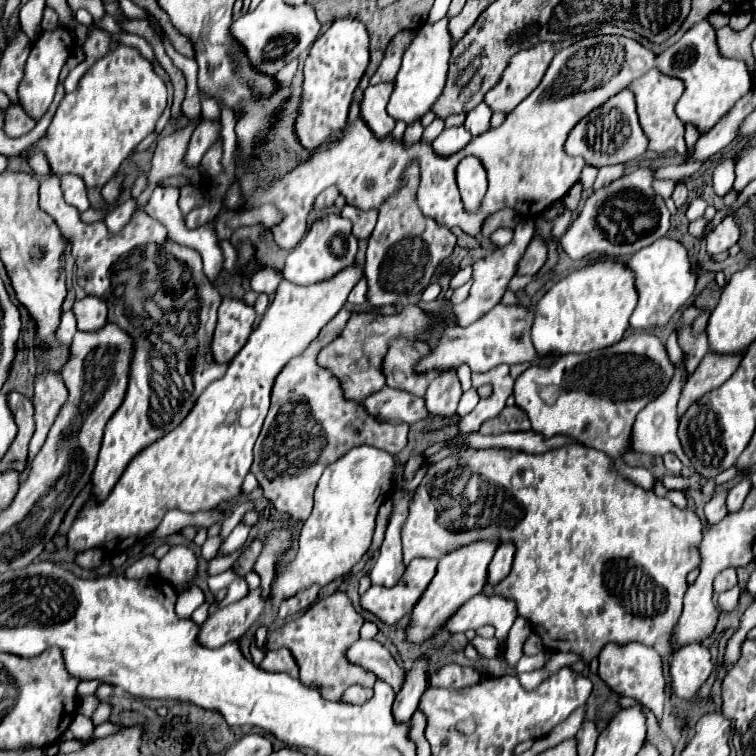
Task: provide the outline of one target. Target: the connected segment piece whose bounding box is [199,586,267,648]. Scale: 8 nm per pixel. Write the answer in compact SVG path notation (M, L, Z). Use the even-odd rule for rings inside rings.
M261 586L251 590L245 598L219 608L201 626L199 642L207 648L219 648L225 642L241 638L263 614L267 598L261 596Z

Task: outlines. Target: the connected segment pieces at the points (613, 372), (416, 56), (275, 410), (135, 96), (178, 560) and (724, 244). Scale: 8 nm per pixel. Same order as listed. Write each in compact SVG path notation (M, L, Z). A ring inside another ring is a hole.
M639 332L621 342L587 354L565 354L553 366L531 366L515 380L515 402L525 410L531 428L543 436L569 434L583 446L603 450L611 458L621 458L629 448L629 434L637 412L667 388L673 364L661 340ZM555 386L559 396L553 404L541 398L541 390Z
M443 18L435 24L425 24L409 48L405 50L401 70L395 78L395 88L387 106L387 112L393 120L403 120L407 124L417 122L427 110L431 110L433 102L439 98L443 86L445 86L445 76L449 68L449 56L451 56L451 34L447 30L449 18Z
M343 308L327 326L323 326L323 332L319 332L307 350L291 360L291 364L287 364L277 376L271 392L271 408L253 448L251 472L259 480L263 496L279 512L285 512L295 520L307 520L313 508L311 496L319 476L325 466L343 456L343 452L349 452L349 448L359 444L371 444L397 454L407 444L407 424L379 422L359 402L347 400L339 380L315 362L319 350L339 336L349 314L351 312Z
M119 46L93 64L75 92L65 94L45 136L19 156L25 160L33 150L41 150L53 174L73 172L85 180L87 188L101 188L115 176L135 146L155 130L157 120L167 108L167 98L167 84L155 74L151 62L137 48Z
M173 546L161 560L159 560L159 574L169 580L173 586L195 584L197 578L197 556L187 546Z
M727 216L721 224L715 226L715 230L707 236L707 252L709 254L721 254L727 252L733 244L737 244L741 236L741 230L737 226L737 222L733 220L733 216Z

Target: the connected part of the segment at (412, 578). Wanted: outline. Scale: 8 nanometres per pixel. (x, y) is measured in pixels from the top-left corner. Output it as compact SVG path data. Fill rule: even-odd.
M415 558L405 568L405 574L393 588L371 586L361 596L361 606L381 618L387 624L395 624L399 618L411 612L431 578L435 576L437 562L427 558Z

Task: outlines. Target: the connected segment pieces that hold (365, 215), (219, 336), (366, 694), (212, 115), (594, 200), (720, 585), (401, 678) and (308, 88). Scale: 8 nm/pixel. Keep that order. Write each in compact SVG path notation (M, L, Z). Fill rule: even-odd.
M349 204L341 208L341 216L351 220L353 224L353 234L361 240L361 238L369 238L373 228L375 228L375 222L377 222L377 212L363 212L359 208L351 208Z
M223 298L219 306L219 320L215 336L211 342L211 352L219 362L231 362L239 350L241 340L249 340L249 330L253 330L255 310L243 300Z
M351 686L345 694L343 694L343 702L347 702L347 704L365 704L367 700L371 700L371 696L373 696L373 690L369 688L361 688L361 686Z
M199 92L199 100L201 100L201 117L202 119L219 119L220 118L220 106L217 104L215 98Z
M637 168L635 172L613 180L611 184L593 190L585 200L581 214L575 218L571 228L559 238L561 248L573 260L581 260L587 254L603 254L603 256L633 256L639 248L653 244L663 238L669 230L669 210L665 200L653 190L655 170Z
M727 568L727 570L723 570L723 572L715 578L713 590L715 590L715 594L721 594L721 592L725 592L725 590L731 590L735 584L737 584L735 568Z
M357 640L351 648L351 662L359 664L361 668L369 668L379 680L393 686L395 692L401 690L405 682L405 670L397 666L393 656L375 640Z
M341 18L335 20L311 46L309 56L305 60L305 80L303 80L303 96L301 96L301 106L299 106L299 114L295 120L295 134L297 140L303 148L307 150L315 150L319 144L323 144L323 140L327 140L327 136L335 134L339 128L343 128L343 124L347 124L347 114L349 114L349 106L351 106L351 98L353 98L353 90L357 88L365 68L369 64L369 38L367 38L367 30L365 24L355 20L355 18Z

